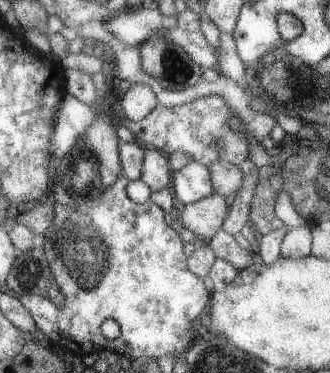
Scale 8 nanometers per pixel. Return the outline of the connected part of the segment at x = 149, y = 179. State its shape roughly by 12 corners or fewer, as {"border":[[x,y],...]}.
{"border":[[144,151],[139,180],[150,192],[167,187],[171,170],[164,154]]}

